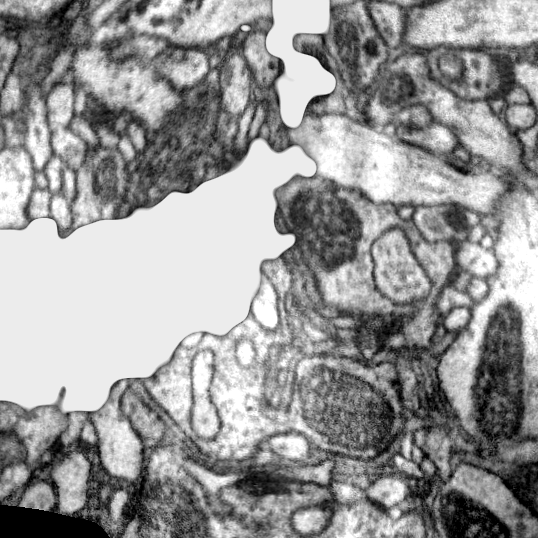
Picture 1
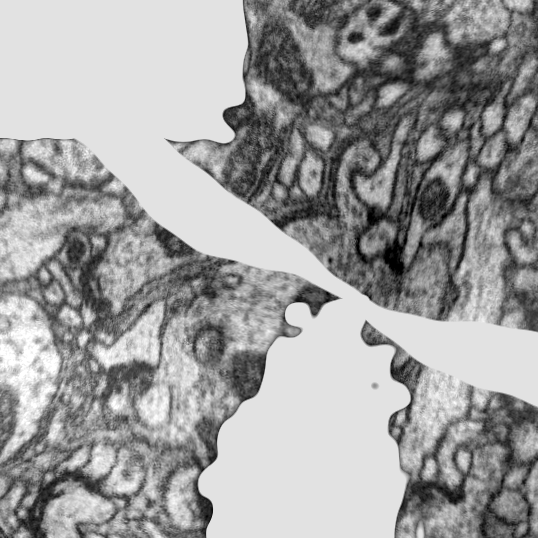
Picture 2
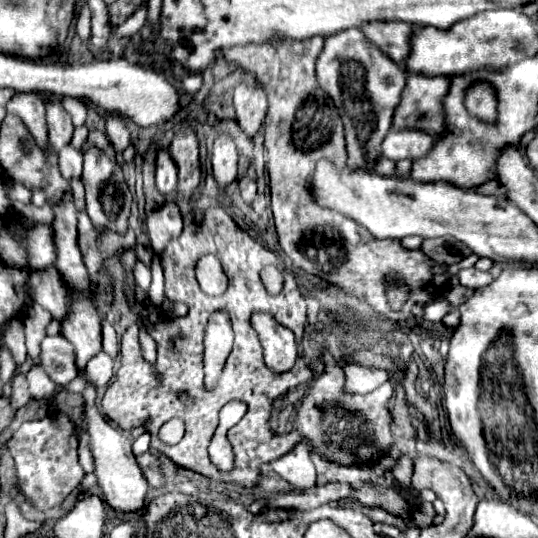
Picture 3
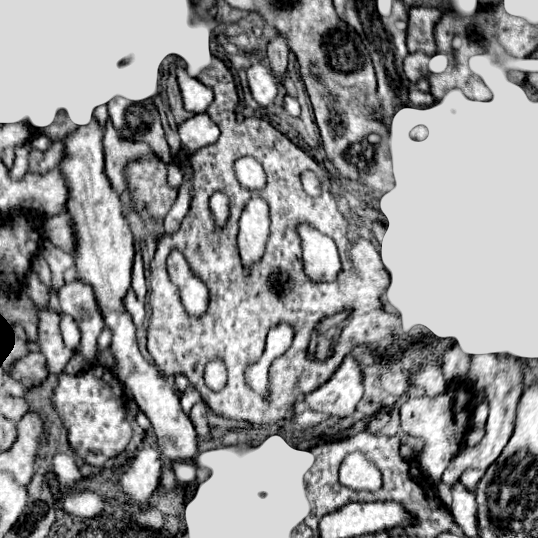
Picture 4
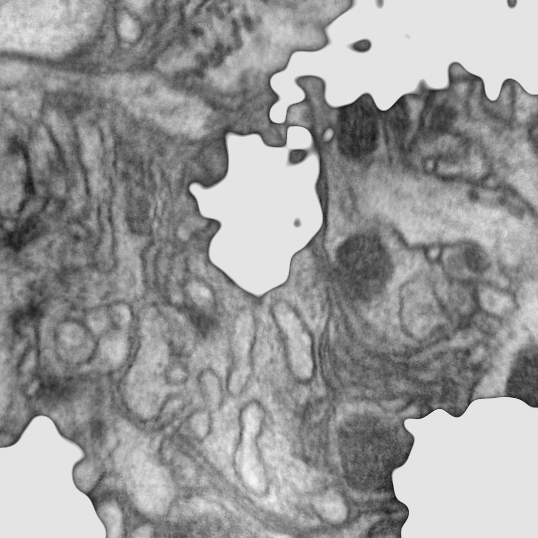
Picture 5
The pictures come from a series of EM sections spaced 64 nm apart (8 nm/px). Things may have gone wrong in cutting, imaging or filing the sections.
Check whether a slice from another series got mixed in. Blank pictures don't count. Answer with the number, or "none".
none

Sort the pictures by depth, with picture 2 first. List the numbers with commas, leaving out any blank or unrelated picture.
2, 4, 3, 5, 1

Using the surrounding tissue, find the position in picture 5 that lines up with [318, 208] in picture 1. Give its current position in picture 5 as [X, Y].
[360, 255]

